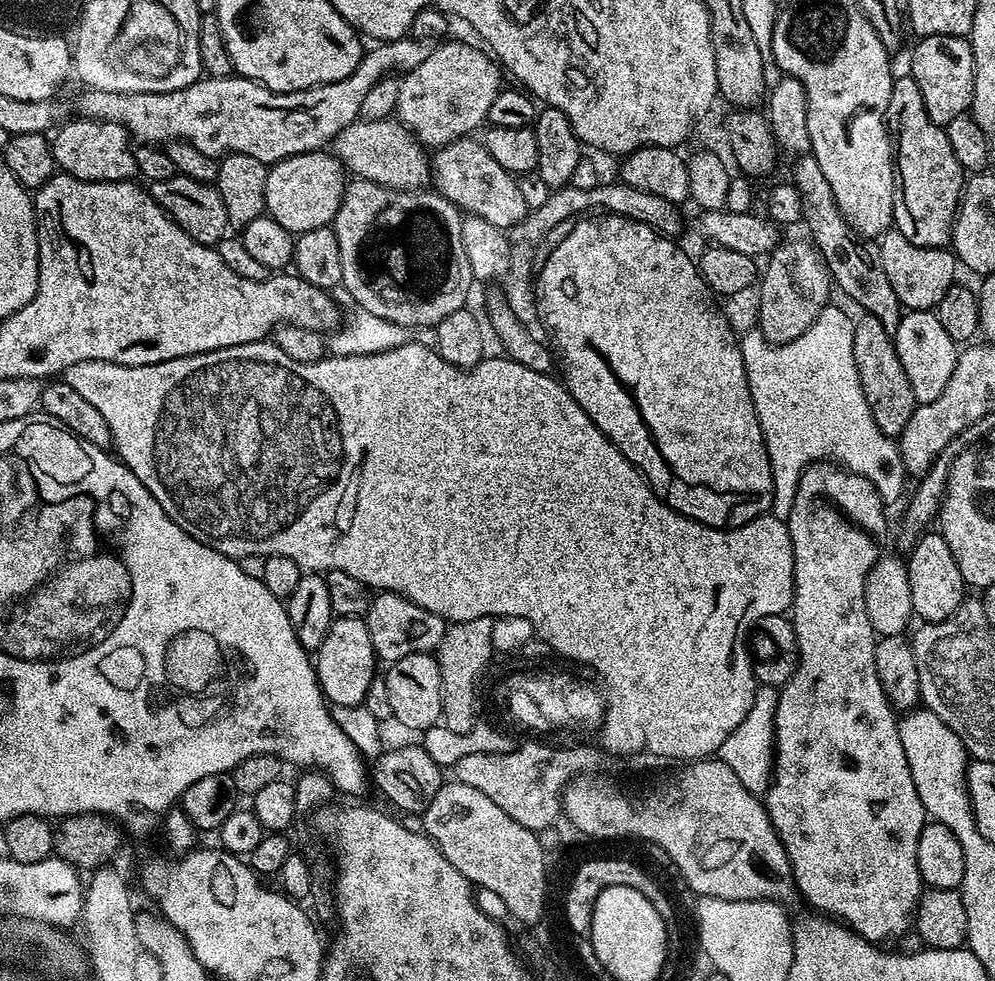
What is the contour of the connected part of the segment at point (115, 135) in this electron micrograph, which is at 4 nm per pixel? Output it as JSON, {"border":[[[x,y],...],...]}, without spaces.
{"border":[[[75,119],[69,124],[61,123],[55,129],[56,136],[51,137],[52,153],[59,171],[79,180],[131,180],[137,175],[136,154],[133,145],[128,145],[128,131],[121,124],[109,120]]]}

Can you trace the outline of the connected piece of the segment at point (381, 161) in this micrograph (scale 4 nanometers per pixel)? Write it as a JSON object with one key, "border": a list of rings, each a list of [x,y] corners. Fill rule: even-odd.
{"border":[[[357,118],[353,124],[346,126],[336,135],[330,148],[353,177],[373,180],[387,188],[399,188],[402,192],[418,192],[427,189],[434,180],[432,161],[429,153],[424,153],[427,152],[425,145],[396,118]]]}

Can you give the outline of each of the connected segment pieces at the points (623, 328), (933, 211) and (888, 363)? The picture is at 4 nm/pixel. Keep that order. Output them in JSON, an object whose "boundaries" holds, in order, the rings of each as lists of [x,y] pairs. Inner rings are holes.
{"boundaries":[[[[611,214],[600,215],[604,216],[589,215],[587,218],[577,219],[575,223],[573,223],[570,234],[566,234],[566,238],[562,238],[562,242],[558,242],[558,246],[554,246],[554,250],[543,257],[544,265],[540,268],[540,277],[537,278],[536,276],[534,280],[534,283],[536,282],[536,308],[540,311],[540,320],[544,323],[545,330],[552,335],[553,345],[551,344],[551,347],[554,349],[555,355],[559,357],[559,359],[560,356],[564,359],[565,368],[562,380],[567,387],[568,393],[576,399],[578,406],[582,406],[582,410],[586,410],[586,414],[598,426],[598,430],[602,430],[604,437],[607,438],[607,440],[632,463],[640,472],[640,475],[647,480],[652,491],[655,492],[664,503],[670,505],[673,510],[681,512],[684,516],[690,516],[699,524],[705,524],[711,528],[740,528],[744,524],[750,523],[751,520],[757,520],[759,516],[765,515],[765,513],[771,509],[772,495],[774,494],[774,478],[772,477],[772,471],[770,470],[770,458],[768,457],[768,451],[766,450],[762,426],[758,422],[758,414],[754,410],[754,402],[752,401],[750,386],[748,385],[748,379],[746,378],[746,366],[742,362],[742,350],[740,349],[738,332],[735,332],[735,330],[732,329],[731,322],[724,317],[723,310],[716,305],[717,297],[714,295],[712,289],[708,287],[707,282],[702,278],[697,261],[693,259],[693,257],[691,260],[691,258],[676,245],[677,241],[675,239],[661,236],[655,228],[634,222],[629,216],[613,216]]],[[[911,74],[897,75],[893,79],[888,106],[891,115],[896,115],[896,120],[900,123],[900,133],[897,136],[895,133],[894,136],[894,163],[898,177],[898,199],[894,202],[892,215],[895,231],[906,234],[906,238],[910,238],[910,242],[914,242],[916,246],[945,247],[952,239],[960,195],[964,192],[964,167],[958,162],[958,158],[954,158],[947,131],[941,125],[930,122],[930,114],[926,114],[926,106],[922,102],[922,90],[918,90],[918,82],[914,82]]],[[[864,314],[861,317],[855,321],[854,362],[858,366],[862,394],[866,394],[866,402],[870,406],[870,414],[874,414],[874,422],[878,422],[878,430],[898,438],[902,430],[906,430],[906,422],[910,422],[910,414],[914,414],[916,409],[914,390],[910,390],[910,378],[906,378],[906,370],[902,370],[893,333],[882,326],[877,316]]]]}

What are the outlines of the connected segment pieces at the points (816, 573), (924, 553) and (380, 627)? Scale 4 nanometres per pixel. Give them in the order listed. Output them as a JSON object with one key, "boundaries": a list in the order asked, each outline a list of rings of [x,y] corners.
{"boundaries":[[[[835,462],[812,464],[804,469],[802,478],[798,482],[798,490],[794,494],[794,506],[790,506],[786,523],[794,550],[794,584],[790,619],[798,642],[800,658],[794,674],[782,685],[776,698],[774,775],[766,793],[768,817],[790,858],[792,880],[796,884],[799,899],[804,899],[812,907],[809,909],[847,924],[859,936],[873,942],[896,940],[899,936],[910,932],[914,924],[916,906],[920,903],[922,889],[925,887],[924,879],[921,878],[918,870],[918,838],[926,823],[926,813],[922,806],[922,798],[918,798],[918,790],[914,790],[914,778],[910,774],[910,766],[906,762],[906,754],[898,738],[897,713],[889,704],[888,696],[882,690],[882,682],[878,678],[876,669],[878,637],[872,629],[870,614],[866,612],[866,582],[870,570],[882,555],[880,539],[888,532],[888,520],[884,517],[884,511],[886,505],[876,487],[866,478],[848,471]]],[[[939,530],[925,531],[907,553],[906,563],[913,617],[926,624],[937,624],[950,618],[966,599],[966,585],[958,562],[954,562],[954,554],[950,554],[950,546],[946,546],[946,538],[942,538]]],[[[377,591],[370,602],[370,610],[362,619],[370,630],[370,642],[380,662],[406,658],[406,654],[435,653],[446,627],[446,621],[438,614],[430,614],[430,610],[422,610],[418,602],[410,602],[410,598],[393,592]]]]}

